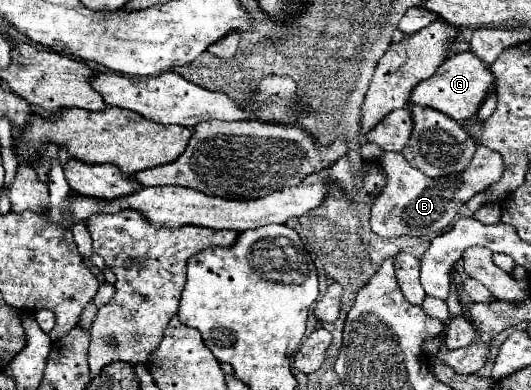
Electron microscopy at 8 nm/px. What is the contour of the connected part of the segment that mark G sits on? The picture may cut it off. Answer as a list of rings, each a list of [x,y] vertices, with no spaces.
[[[461,52],[461,54],[449,56],[431,78],[419,82],[413,88],[409,96],[409,106],[435,108],[457,122],[465,122],[477,114],[483,98],[493,86],[495,86],[495,80],[489,68],[473,52]]]

